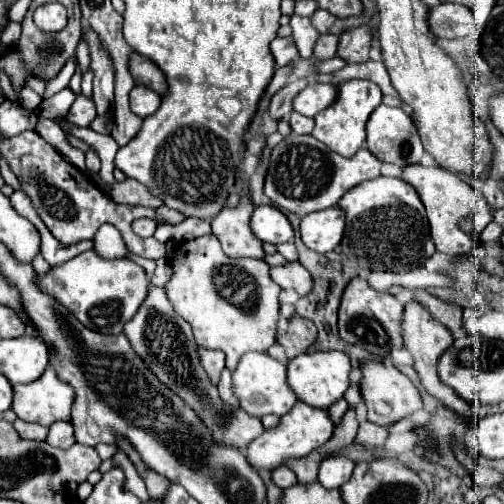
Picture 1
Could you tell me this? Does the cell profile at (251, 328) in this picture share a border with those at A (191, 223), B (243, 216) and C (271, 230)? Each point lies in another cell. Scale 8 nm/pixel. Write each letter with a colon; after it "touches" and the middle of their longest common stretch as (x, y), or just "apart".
A: touches (194, 237)
B: touches (233, 256)
C: apart

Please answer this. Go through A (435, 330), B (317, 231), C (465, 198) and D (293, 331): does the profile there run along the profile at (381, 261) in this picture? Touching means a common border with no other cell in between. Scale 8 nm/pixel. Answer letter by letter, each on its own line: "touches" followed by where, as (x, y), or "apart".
A: apart
B: touches (344, 222)
C: touches (425, 211)
D: apart

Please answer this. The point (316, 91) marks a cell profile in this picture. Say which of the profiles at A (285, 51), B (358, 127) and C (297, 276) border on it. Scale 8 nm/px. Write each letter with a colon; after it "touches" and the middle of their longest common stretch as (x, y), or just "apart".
A: apart
B: touches (329, 104)
C: apart

